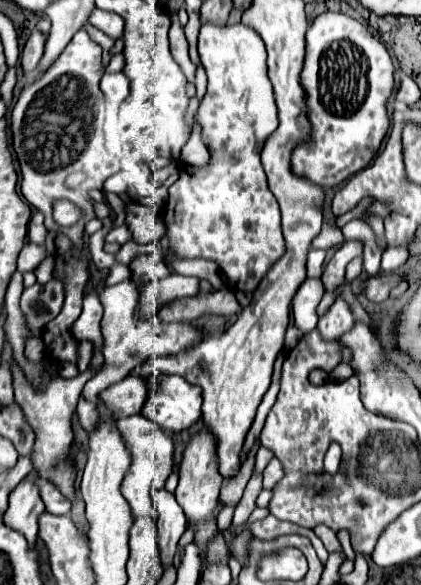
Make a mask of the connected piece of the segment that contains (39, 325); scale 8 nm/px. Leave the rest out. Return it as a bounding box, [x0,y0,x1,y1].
[20,277,64,329]

